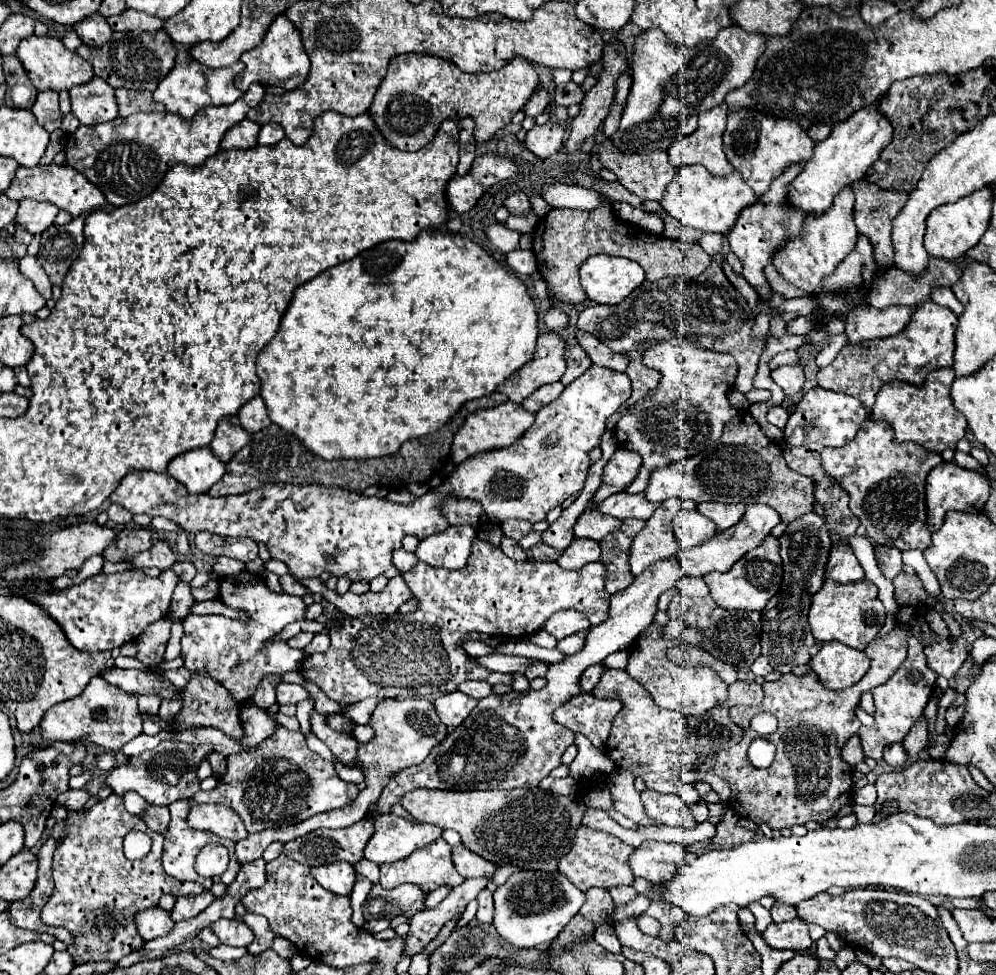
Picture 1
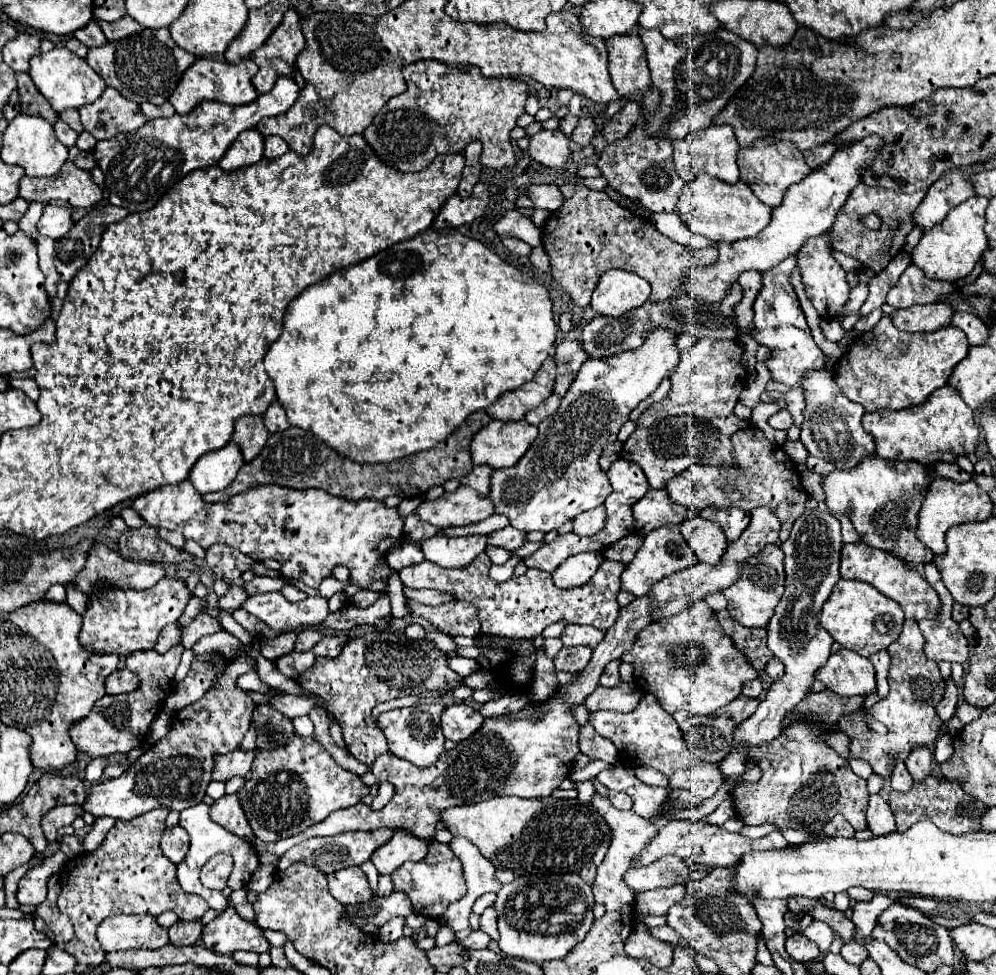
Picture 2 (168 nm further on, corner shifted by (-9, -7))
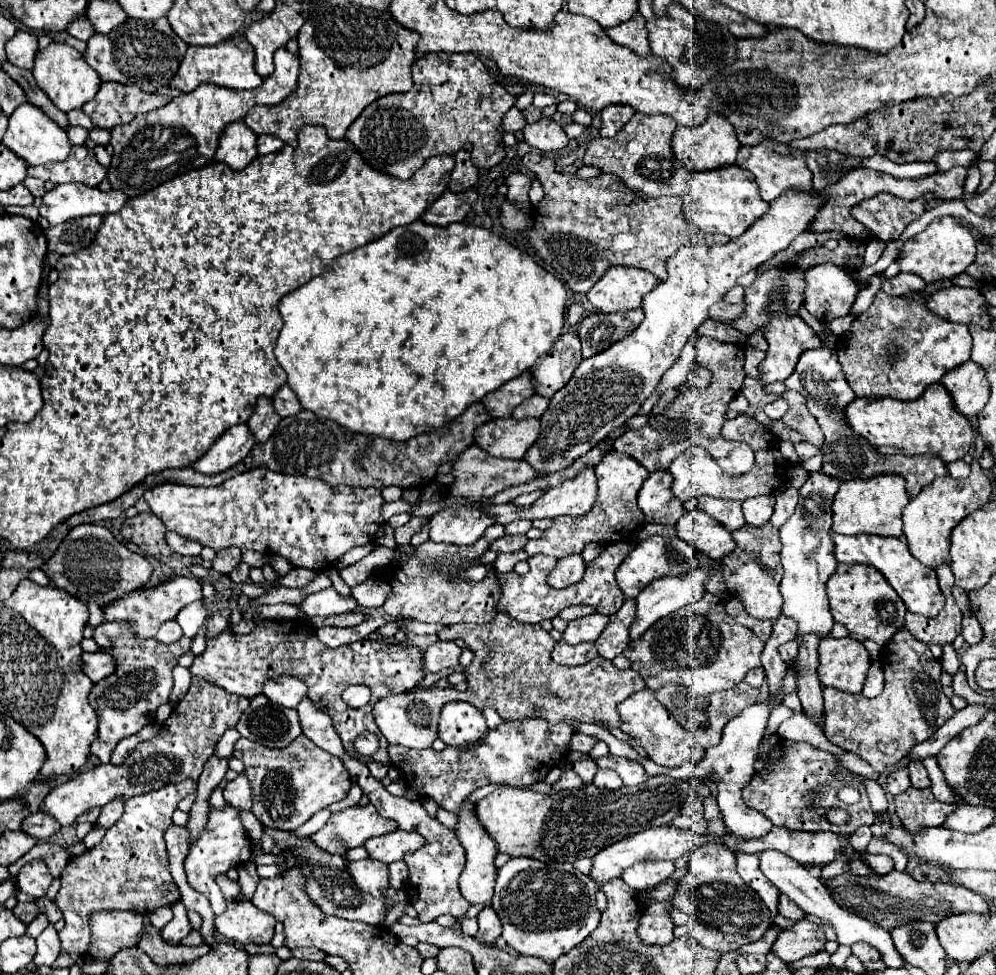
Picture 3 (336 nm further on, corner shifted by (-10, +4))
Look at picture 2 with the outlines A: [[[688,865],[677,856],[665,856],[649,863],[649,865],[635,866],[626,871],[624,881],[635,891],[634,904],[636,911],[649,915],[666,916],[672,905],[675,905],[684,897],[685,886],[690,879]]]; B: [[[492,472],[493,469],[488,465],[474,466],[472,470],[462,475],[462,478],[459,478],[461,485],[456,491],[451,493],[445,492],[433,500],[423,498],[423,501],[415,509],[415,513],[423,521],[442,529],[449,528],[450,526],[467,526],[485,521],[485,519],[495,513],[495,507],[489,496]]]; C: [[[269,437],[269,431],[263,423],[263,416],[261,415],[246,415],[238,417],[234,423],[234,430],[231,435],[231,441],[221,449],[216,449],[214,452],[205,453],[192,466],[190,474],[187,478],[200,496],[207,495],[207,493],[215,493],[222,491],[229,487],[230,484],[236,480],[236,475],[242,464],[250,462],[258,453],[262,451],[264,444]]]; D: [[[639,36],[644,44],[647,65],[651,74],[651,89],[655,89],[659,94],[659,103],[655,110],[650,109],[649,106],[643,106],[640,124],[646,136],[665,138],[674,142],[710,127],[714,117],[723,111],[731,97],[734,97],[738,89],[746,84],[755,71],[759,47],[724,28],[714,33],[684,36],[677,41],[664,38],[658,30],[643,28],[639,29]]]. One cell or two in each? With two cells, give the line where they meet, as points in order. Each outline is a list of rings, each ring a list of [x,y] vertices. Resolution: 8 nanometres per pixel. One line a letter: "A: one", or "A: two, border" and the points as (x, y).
A: two, border (685, 885), (677, 883), (671, 886), (635, 892)
B: two, border (461, 485), (470, 485), (481, 494), (488, 496)
C: two, border (231, 439), (239, 448), (244, 462)
D: one

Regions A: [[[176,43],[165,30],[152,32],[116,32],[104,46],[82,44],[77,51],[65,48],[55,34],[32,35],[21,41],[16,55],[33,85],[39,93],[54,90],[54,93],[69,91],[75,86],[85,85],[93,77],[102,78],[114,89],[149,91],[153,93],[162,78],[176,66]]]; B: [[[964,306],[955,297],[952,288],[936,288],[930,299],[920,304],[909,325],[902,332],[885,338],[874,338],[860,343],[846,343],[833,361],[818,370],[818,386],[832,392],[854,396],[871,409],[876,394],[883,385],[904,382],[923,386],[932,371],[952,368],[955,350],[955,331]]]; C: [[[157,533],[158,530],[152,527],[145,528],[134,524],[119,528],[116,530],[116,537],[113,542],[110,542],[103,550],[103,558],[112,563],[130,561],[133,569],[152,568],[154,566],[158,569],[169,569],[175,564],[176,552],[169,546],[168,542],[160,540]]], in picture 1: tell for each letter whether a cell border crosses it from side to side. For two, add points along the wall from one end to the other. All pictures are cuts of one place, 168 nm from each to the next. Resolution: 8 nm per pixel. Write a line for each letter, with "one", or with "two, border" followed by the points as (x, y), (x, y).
A: two, border (75, 51), (92, 67), (95, 76)
B: two, border (929, 300), (946, 306), (957, 317)
C: two, border (159, 540), (149, 549), (137, 553), (130, 561)

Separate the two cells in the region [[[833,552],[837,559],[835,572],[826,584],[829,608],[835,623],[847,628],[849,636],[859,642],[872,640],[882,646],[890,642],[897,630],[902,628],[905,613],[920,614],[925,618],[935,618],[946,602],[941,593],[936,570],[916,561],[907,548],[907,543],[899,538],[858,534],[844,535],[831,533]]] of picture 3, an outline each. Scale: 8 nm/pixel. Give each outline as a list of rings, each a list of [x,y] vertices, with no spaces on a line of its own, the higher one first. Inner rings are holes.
[[[831,533],[833,552],[838,563],[842,564],[869,564],[877,568],[895,592],[905,603],[906,610],[912,614],[920,614],[925,618],[935,618],[946,602],[941,593],[936,570],[933,570],[916,561],[907,548],[907,543],[899,538],[876,535],[858,534],[844,535]]]
[[[838,563],[826,584],[826,593],[835,623],[843,624],[853,640],[861,643],[872,640],[885,646],[903,626],[907,613],[905,603],[885,576],[869,564]]]

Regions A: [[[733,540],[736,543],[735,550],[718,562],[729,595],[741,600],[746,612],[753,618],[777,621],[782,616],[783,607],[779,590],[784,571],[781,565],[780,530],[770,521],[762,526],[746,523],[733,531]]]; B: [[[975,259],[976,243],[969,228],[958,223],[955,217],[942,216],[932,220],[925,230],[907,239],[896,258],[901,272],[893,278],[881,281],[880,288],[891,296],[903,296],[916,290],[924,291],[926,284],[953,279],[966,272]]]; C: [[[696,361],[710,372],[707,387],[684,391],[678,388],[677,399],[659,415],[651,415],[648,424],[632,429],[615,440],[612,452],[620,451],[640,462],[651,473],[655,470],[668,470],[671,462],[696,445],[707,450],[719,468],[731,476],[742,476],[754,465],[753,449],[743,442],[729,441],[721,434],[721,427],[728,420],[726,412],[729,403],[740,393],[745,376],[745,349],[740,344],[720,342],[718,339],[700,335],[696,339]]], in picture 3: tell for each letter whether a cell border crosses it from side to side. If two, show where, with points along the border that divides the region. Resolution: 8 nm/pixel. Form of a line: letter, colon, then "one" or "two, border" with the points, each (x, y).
A: one
B: two, border (901, 272), (917, 274), (926, 283)
C: one

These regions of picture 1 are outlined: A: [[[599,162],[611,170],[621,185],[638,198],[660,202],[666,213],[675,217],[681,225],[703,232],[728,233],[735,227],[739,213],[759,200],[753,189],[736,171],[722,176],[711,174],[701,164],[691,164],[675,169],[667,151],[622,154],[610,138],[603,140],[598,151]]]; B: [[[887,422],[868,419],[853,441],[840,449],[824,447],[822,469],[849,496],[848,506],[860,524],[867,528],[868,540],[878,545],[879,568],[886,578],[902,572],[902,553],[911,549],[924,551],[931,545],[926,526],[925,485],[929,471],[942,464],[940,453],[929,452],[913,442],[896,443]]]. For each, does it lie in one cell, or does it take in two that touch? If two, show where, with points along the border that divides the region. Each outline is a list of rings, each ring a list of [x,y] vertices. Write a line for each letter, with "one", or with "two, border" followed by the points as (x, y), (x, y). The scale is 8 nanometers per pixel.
A: two, border (676, 169), (674, 176), (666, 185), (660, 202)
B: two, border (878, 545), (893, 546), (902, 552)

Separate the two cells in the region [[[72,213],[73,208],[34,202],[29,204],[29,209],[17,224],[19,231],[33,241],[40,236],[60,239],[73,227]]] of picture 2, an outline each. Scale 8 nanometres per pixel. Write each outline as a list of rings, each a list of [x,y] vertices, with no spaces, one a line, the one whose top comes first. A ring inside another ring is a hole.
[[[38,202],[30,203],[29,209],[26,211],[25,215],[18,222],[19,231],[22,231],[26,236],[33,238],[36,241],[41,233],[38,231],[37,223],[40,219],[42,212],[44,210],[45,204],[40,204]]]
[[[45,204],[37,223],[41,236],[50,237],[53,240],[64,237],[64,234],[73,227],[73,222],[71,221],[72,213],[73,208]]]

